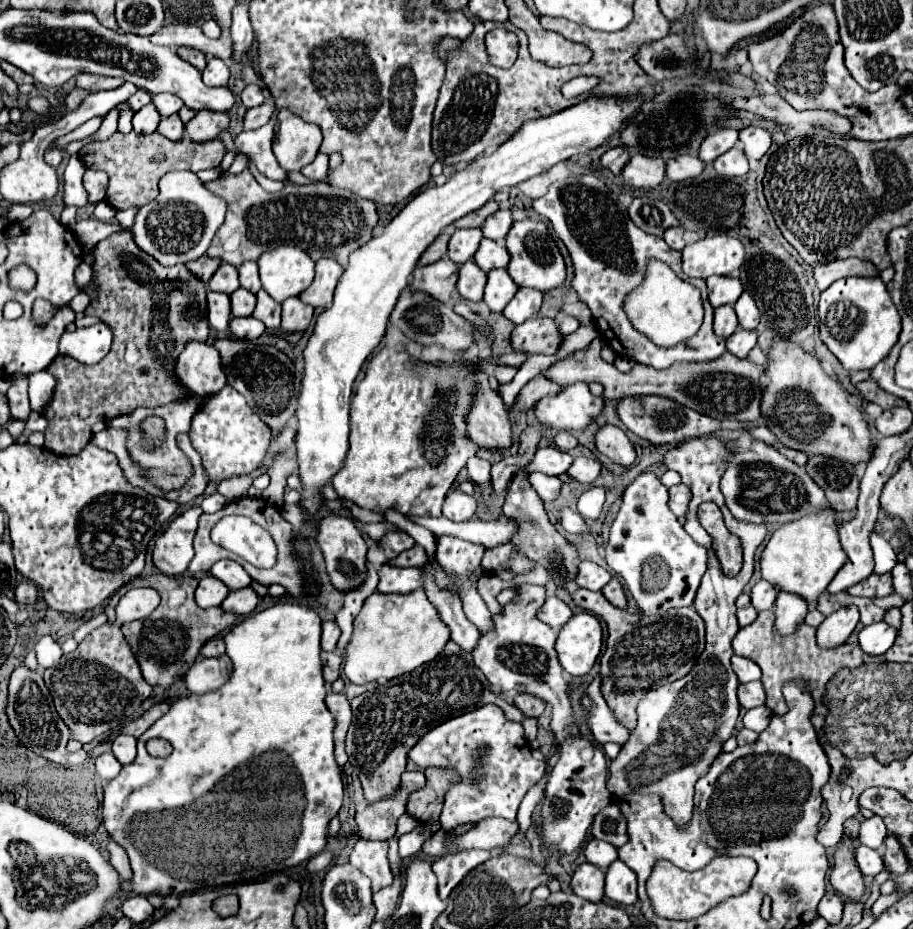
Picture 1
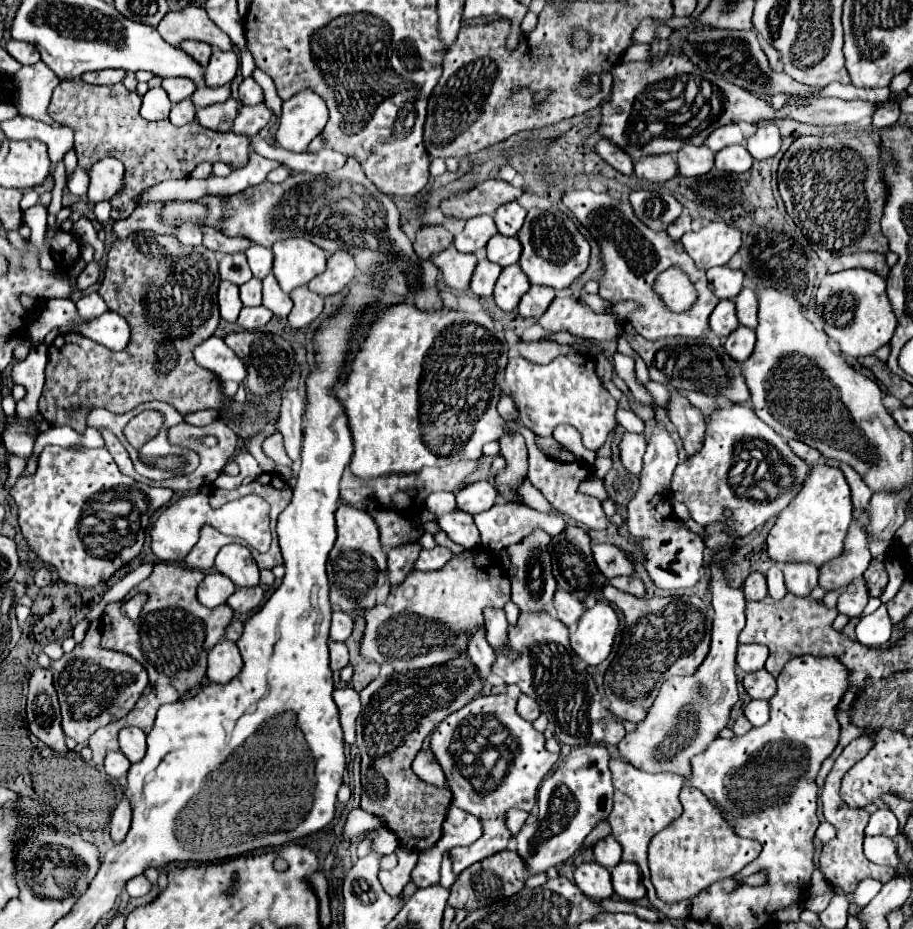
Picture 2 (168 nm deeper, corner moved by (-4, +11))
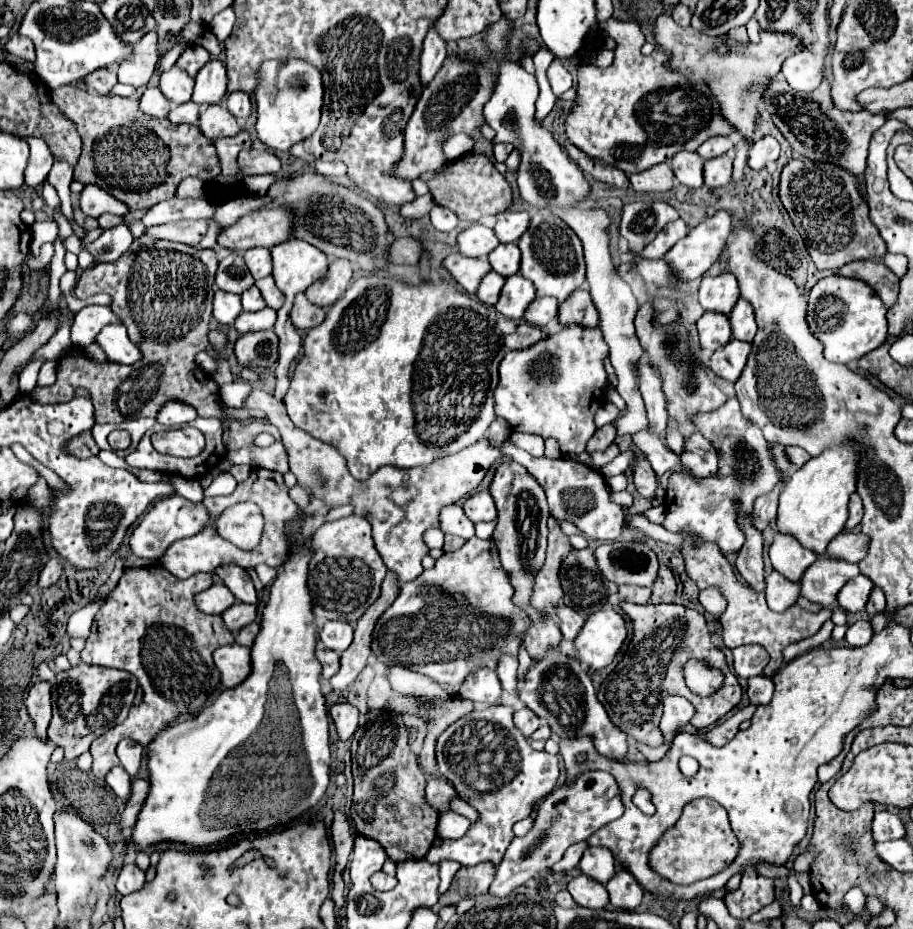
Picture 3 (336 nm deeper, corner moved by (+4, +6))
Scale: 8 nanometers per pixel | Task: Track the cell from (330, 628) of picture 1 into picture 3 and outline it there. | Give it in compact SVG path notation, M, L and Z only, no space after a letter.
M326 622L320 634L320 640L324 642L326 648L334 652L344 652L352 644L352 626L348 622Z

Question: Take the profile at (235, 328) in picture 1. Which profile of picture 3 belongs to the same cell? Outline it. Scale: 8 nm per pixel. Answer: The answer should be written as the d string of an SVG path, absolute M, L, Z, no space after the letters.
M264 308L260 312L242 312L236 322L234 322L234 328L240 332L240 334L246 334L246 332L258 332L258 330L268 330L272 328L276 322L276 312L272 308Z

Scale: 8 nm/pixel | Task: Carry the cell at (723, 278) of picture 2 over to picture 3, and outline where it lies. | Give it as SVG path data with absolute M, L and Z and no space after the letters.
M726 272L720 276L704 276L700 284L700 304L706 312L730 314L738 302L738 282L734 274Z

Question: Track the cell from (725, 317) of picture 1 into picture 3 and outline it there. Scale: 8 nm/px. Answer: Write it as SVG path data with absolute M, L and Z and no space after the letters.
M704 312L700 320L696 322L698 326L698 336L700 336L700 346L708 350L718 350L730 342L730 322L726 314L718 312Z

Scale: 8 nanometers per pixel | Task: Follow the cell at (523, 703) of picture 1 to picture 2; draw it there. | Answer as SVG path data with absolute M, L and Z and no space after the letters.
M526 695L518 697L518 709L516 711L518 711L520 717L526 717L526 721L534 721L540 715L538 703L532 697L526 697Z

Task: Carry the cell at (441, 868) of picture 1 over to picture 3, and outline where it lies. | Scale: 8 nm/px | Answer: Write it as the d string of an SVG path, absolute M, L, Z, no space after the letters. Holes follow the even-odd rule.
M488 706L484 710L476 708L468 716L450 724L440 734L440 738L436 742L436 762L438 762L440 776L454 782L458 794L462 794L462 800L466 800L470 806L474 806L480 812L480 820L474 826L470 826L470 830L462 838L444 840L438 848L434 848L432 852L434 852L436 862L456 860L456 862L466 864L466 866L480 864L480 862L492 862L494 866L498 866L504 858L506 848L510 846L510 842L514 838L512 824L522 820L522 818L528 818L532 814L532 808L536 806L536 802L540 802L542 798L546 798L546 794L550 794L554 790L558 774L560 774L558 772L558 758L548 754L548 752L532 750L528 738L524 738L522 732L514 726L512 714L514 714L512 706ZM466 768L478 768L476 782L470 784L464 780Z

